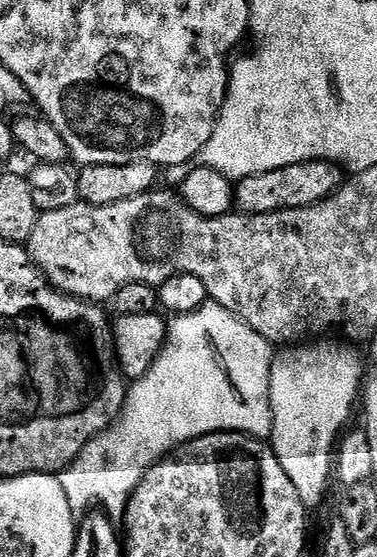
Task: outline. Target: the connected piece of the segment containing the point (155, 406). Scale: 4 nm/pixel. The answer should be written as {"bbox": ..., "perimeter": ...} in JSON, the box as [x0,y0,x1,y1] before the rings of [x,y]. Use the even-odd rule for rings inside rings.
{"bbox":[59,301,275,521],"perimeter":[[[208,301],[201,308],[195,309],[187,315],[177,315],[175,321],[168,324],[168,338],[165,340],[165,346],[162,348],[160,355],[151,365],[149,371],[141,379],[132,382],[126,392],[124,409],[120,413],[120,417],[113,426],[108,427],[101,435],[87,444],[79,453],[77,460],[71,466],[60,472],[59,478],[63,485],[63,491],[67,493],[67,499],[71,501],[71,509],[74,513],[89,513],[94,509],[100,508],[105,515],[111,520],[117,521],[125,514],[125,506],[129,504],[129,499],[133,495],[133,491],[139,485],[139,481],[144,475],[153,468],[163,458],[177,450],[183,443],[190,443],[193,439],[198,439],[204,435],[210,435],[216,431],[241,431],[245,435],[253,435],[256,439],[268,440],[273,434],[273,414],[269,408],[269,386],[271,385],[271,365],[275,354],[274,348],[259,333],[255,333],[255,329],[251,329],[251,325],[247,325],[239,317],[235,317],[235,313],[231,313],[227,309],[223,309],[223,305]]]}

